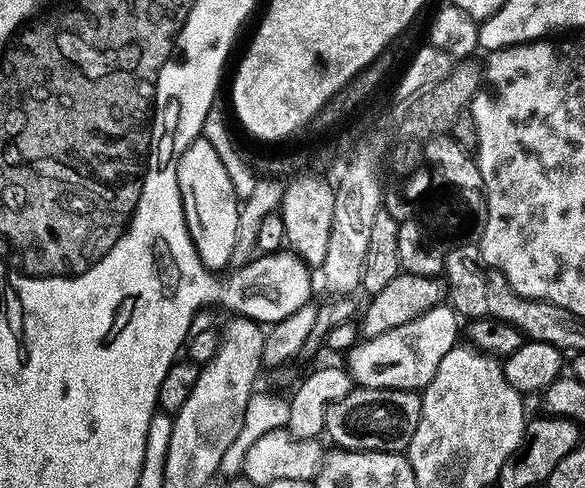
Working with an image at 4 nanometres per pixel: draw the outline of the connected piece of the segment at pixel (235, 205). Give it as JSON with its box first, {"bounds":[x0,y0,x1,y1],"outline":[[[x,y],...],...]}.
{"bounds":[177,138,240,270],"outline":[[[198,138],[187,146],[187,150],[183,150],[177,163],[177,181],[189,237],[203,266],[210,270],[228,269],[235,250],[240,207],[231,178],[227,178],[227,170],[219,154],[215,154],[215,146],[211,146],[211,142]]]}

